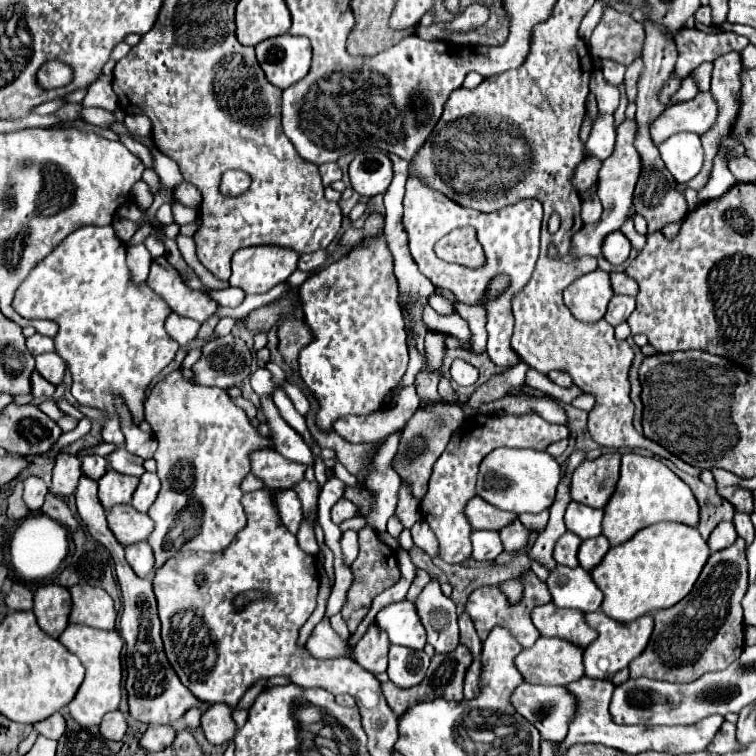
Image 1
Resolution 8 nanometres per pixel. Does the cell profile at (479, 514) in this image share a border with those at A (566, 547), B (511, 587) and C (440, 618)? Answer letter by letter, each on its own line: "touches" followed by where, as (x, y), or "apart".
A: apart
B: apart
C: apart

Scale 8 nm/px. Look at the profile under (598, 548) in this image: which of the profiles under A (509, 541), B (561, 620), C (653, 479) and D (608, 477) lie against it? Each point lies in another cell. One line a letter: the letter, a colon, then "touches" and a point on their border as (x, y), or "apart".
A: apart
B: apart
C: touches (606, 538)
D: apart

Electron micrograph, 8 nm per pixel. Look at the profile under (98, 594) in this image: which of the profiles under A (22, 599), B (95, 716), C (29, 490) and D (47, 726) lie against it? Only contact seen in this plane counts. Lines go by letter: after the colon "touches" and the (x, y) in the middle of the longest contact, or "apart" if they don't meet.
A: apart
B: touches (91, 626)
C: apart
D: apart

